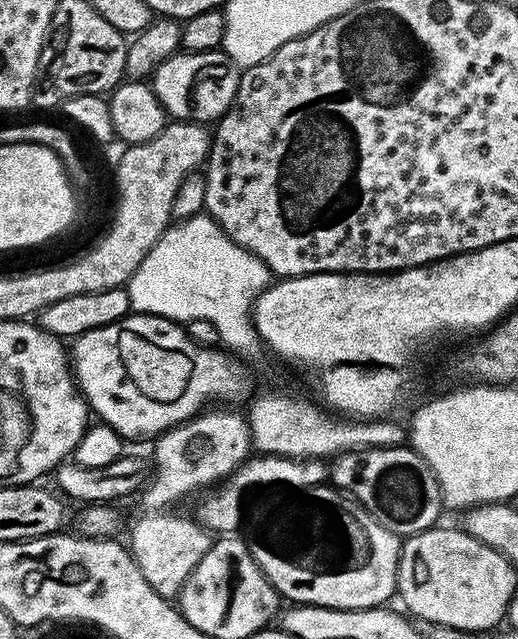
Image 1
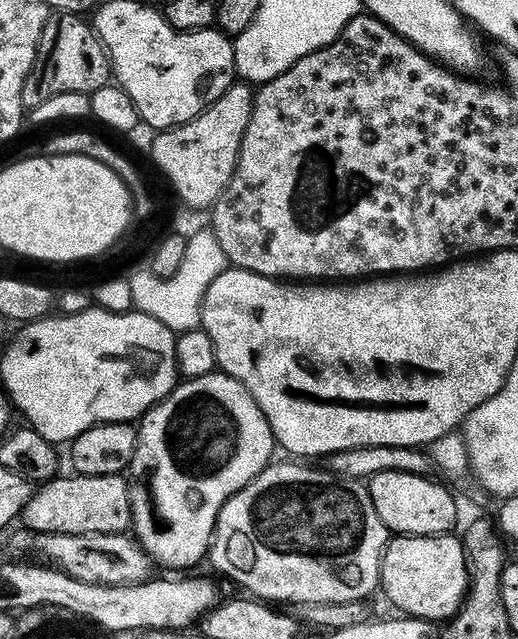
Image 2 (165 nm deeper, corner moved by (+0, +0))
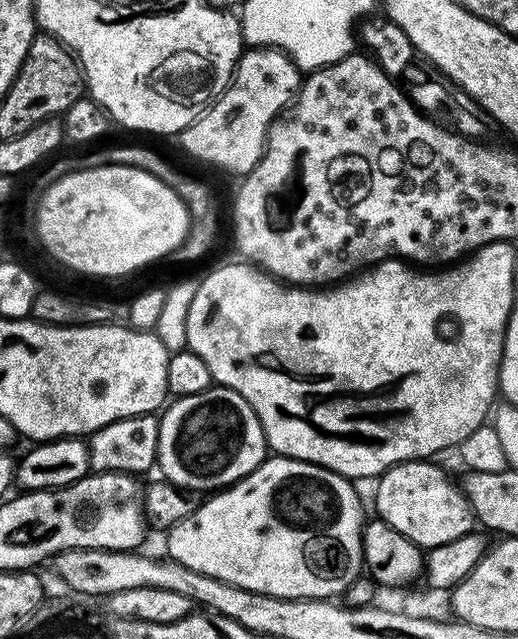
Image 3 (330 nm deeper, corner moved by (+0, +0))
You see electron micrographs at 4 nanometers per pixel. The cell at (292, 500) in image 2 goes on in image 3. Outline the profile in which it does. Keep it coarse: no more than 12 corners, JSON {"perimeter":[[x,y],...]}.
{"perimeter":[[269,455],[167,529],[173,561],[331,601],[364,566],[353,481]]}

